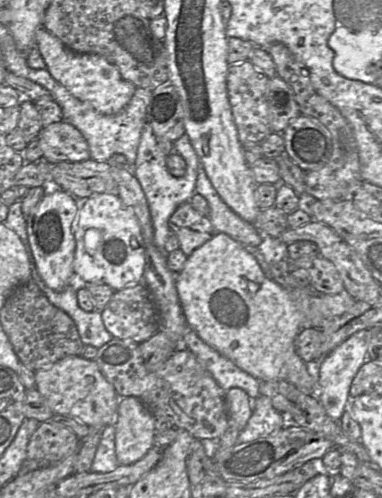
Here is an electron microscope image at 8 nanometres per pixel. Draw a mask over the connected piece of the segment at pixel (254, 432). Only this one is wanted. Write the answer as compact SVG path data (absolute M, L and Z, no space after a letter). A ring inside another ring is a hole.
M259 396L252 401L253 413L245 428L240 431L237 444L267 437L284 427L300 427L289 413L276 410L269 398Z

